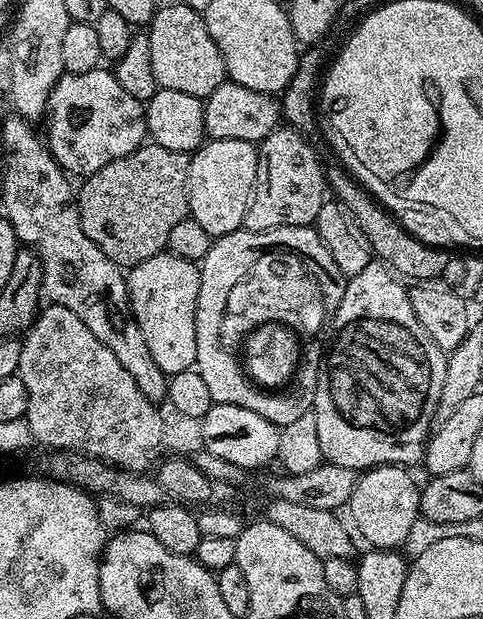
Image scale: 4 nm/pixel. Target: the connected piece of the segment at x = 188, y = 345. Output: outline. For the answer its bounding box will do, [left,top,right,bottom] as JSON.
[126,251,200,375]

